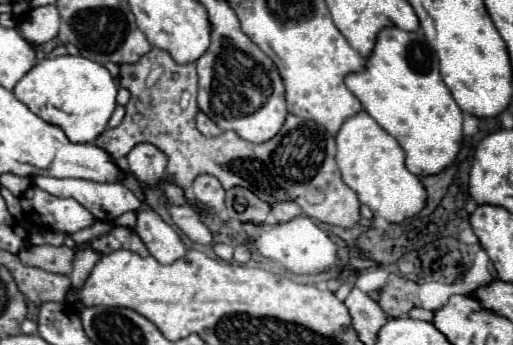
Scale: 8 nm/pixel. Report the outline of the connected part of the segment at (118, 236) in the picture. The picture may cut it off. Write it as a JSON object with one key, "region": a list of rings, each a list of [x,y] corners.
{"region":[[[116,226],[112,228],[110,234],[98,238],[98,240],[92,240],[90,242],[92,248],[96,252],[102,252],[102,254],[110,254],[114,250],[130,250],[130,252],[136,252],[140,256],[148,256],[148,250],[144,246],[144,242],[138,238],[138,234],[130,228],[124,228],[124,226]]]}

